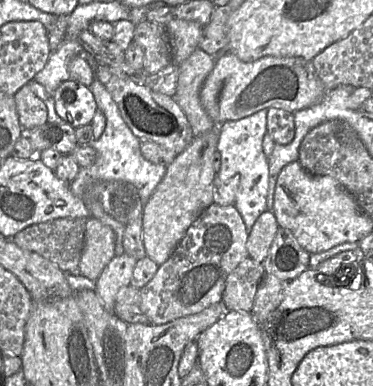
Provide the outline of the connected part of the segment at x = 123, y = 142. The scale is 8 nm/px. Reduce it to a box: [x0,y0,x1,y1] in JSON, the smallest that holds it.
[69,78,167,256]

